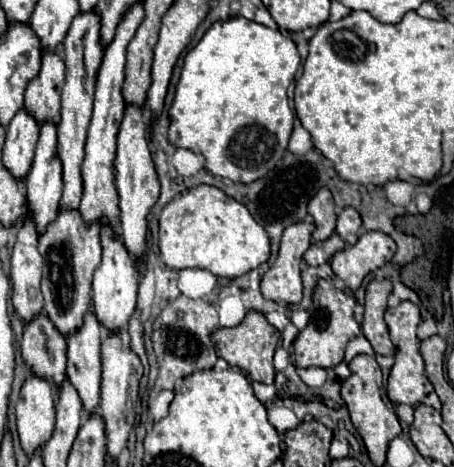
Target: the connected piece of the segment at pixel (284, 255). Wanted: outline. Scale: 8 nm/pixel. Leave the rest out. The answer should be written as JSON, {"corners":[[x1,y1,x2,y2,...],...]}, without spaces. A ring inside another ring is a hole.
{"corners":[[296,222,282,234,280,252,272,268,262,276,260,290,264,298,286,304,300,304,302,282,300,262,310,246,314,226,308,222]]}

